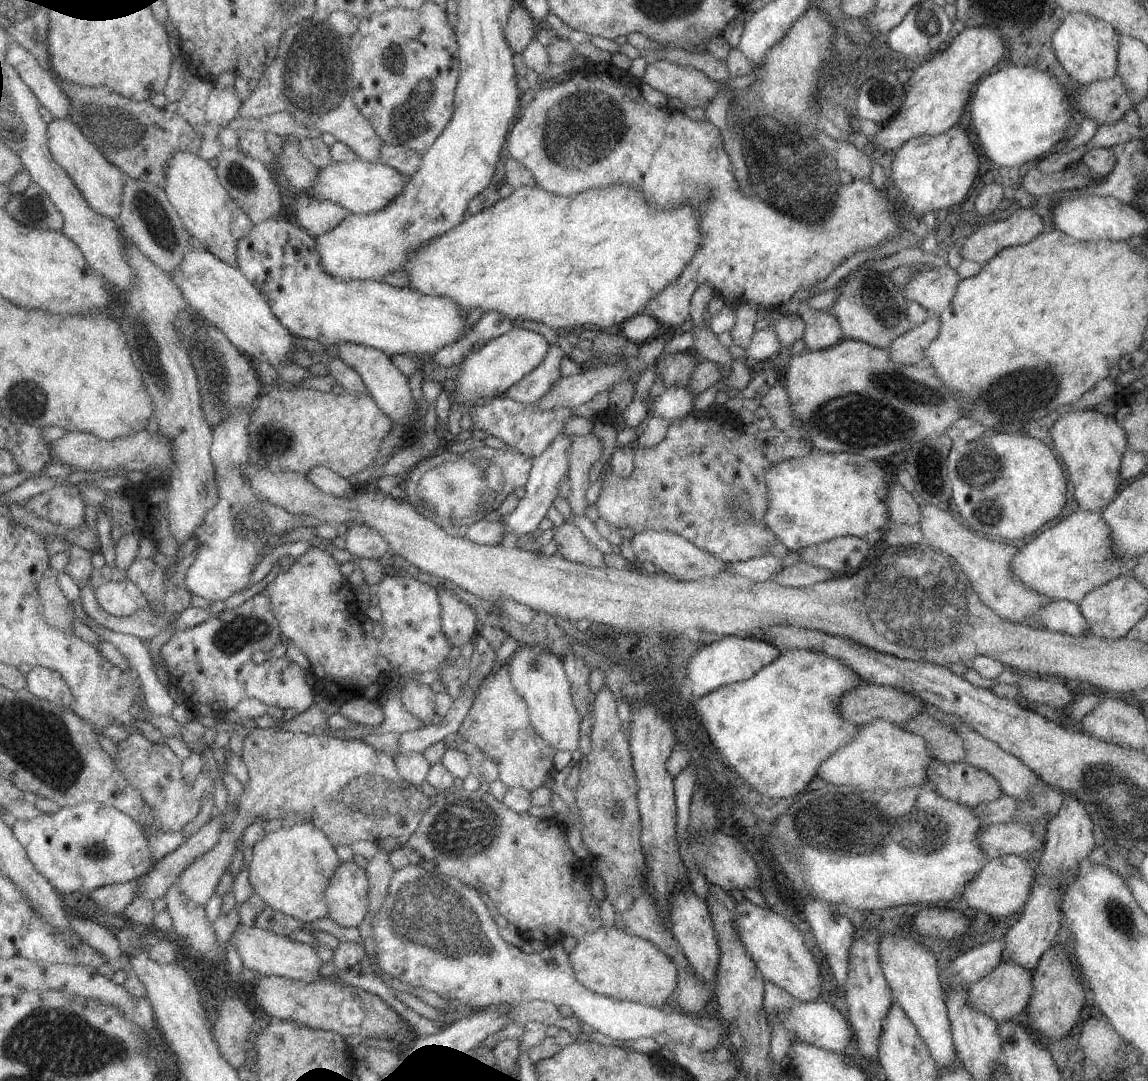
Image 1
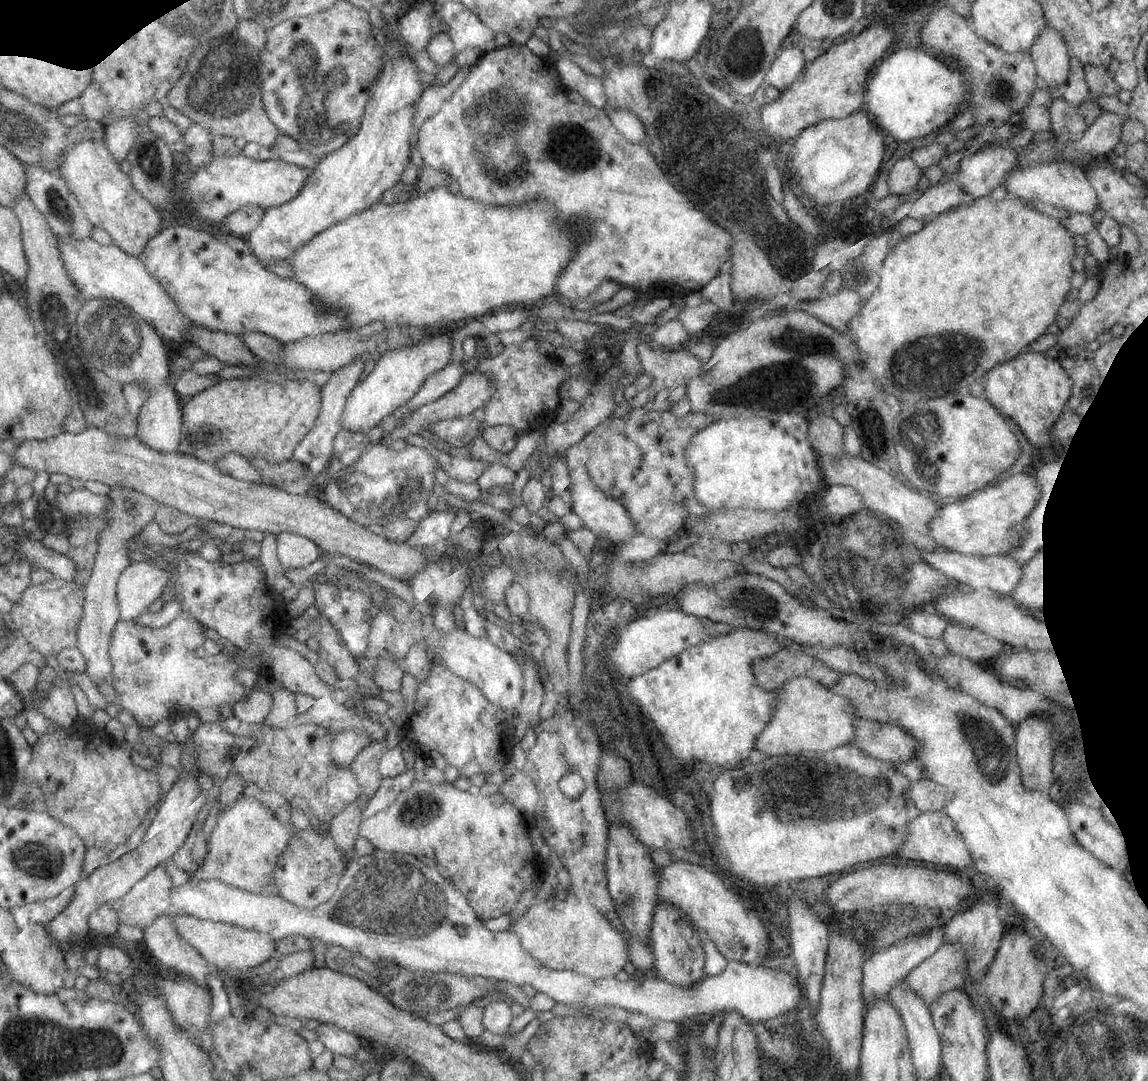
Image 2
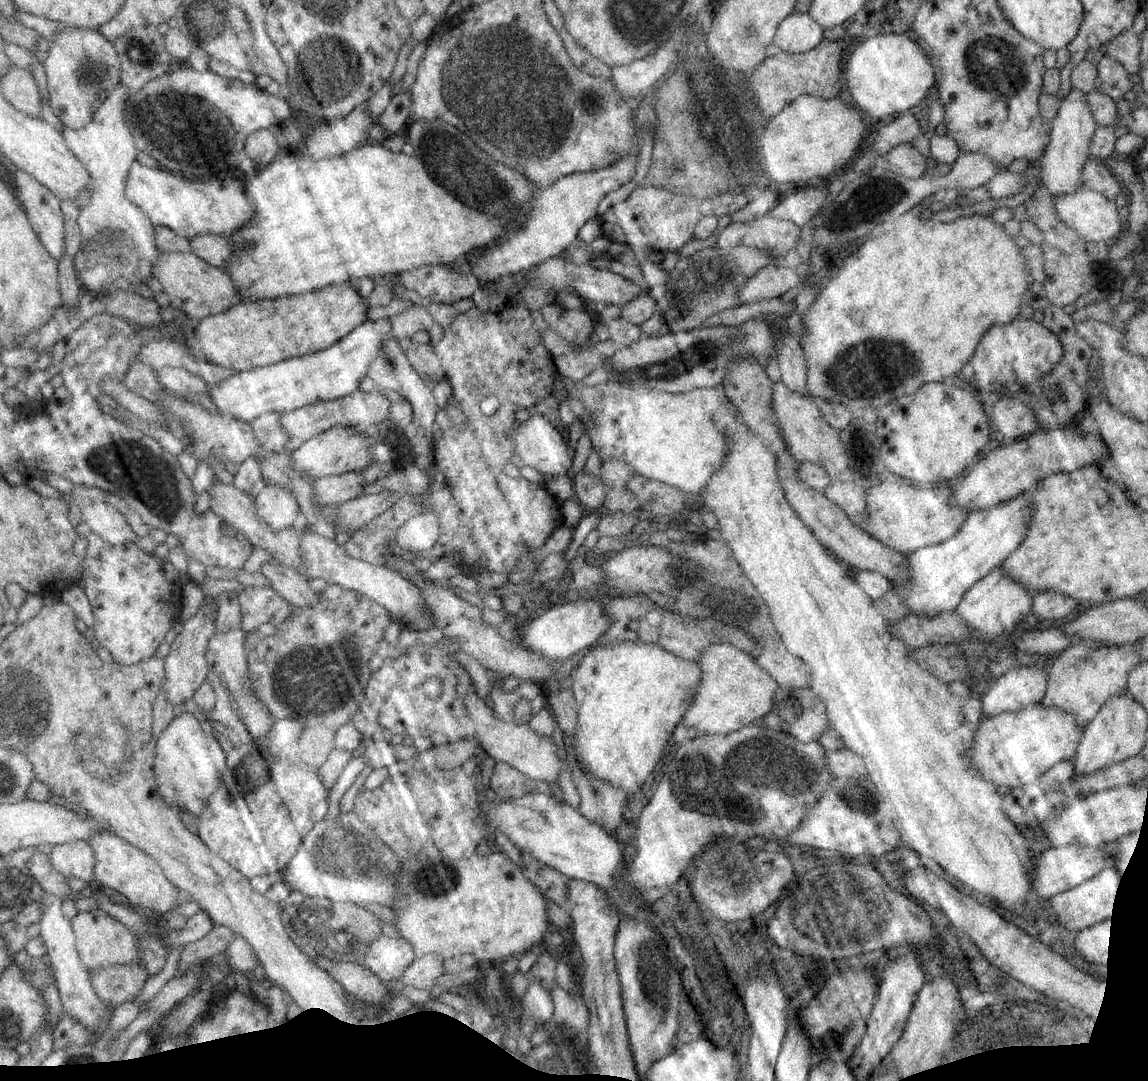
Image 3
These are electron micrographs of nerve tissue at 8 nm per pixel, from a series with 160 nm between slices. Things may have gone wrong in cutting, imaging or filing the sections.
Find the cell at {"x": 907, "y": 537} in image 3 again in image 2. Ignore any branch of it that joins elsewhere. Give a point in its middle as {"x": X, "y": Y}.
{"x": 989, "y": 524}

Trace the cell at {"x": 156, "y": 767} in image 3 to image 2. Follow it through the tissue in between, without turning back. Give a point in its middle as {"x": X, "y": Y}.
{"x": 242, "y": 851}

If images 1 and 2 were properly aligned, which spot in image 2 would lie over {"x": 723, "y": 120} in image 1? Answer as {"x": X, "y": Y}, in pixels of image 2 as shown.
{"x": 640, "y": 105}

